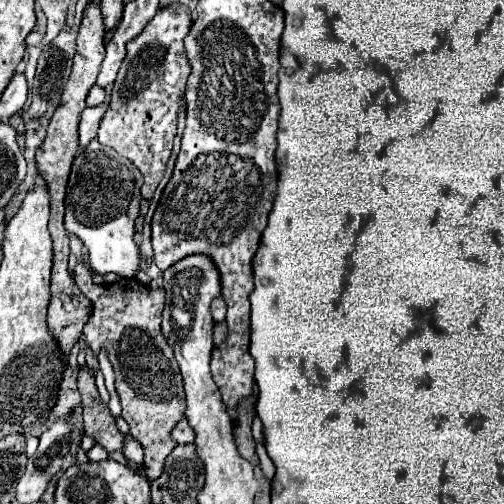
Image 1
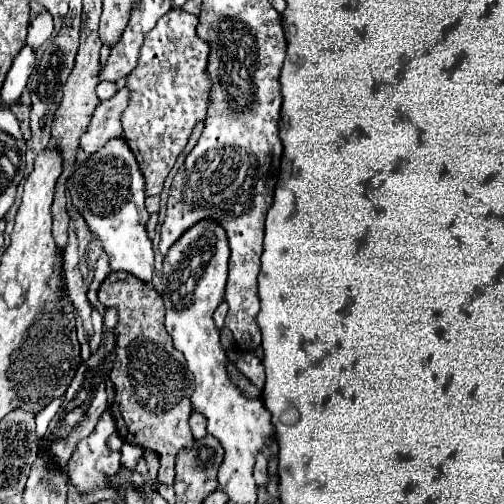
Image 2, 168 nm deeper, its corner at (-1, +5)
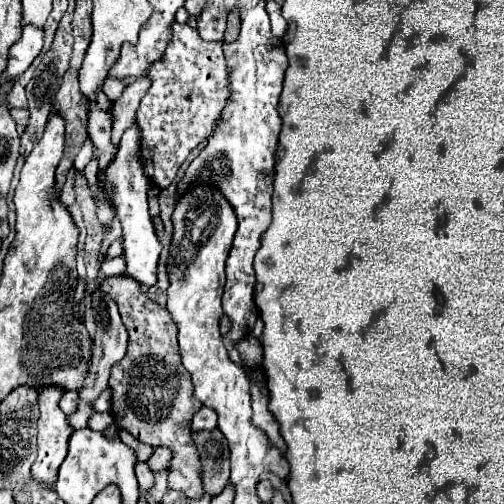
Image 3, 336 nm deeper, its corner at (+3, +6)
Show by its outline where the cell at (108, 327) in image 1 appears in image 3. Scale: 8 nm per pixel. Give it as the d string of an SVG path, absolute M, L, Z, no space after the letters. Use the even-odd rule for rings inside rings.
M111 276L101 284L99 290L109 294L117 302L121 320L123 320L127 332L129 332L127 354L121 362L113 364L111 378L109 378L109 386L113 390L113 398L111 398L113 422L115 422L117 428L123 428L123 430L131 432L143 444L149 444L153 448L157 448L157 446L171 448L173 458L169 462L169 476L167 476L169 488L181 490L189 498L201 498L201 494L203 494L201 478L199 478L201 476L201 462L199 462L197 448L191 440L191 426L189 426L195 410L201 408L201 402L195 400L195 396L193 396L191 374L187 370L183 372L183 368L181 368L181 356L179 356L179 348L177 348L177 328L175 328L169 312L165 308L161 308L157 302L149 300L139 290L139 284L129 276Z

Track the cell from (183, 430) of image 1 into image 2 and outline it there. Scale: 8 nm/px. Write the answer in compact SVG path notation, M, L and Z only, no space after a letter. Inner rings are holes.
M193 411L191 419L189 419L189 425L191 425L191 431L193 431L195 439L203 439L207 435L207 429L205 429L207 427L207 419L201 413Z

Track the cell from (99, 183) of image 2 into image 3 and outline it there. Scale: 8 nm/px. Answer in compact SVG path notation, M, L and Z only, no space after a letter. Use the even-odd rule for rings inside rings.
M135 124L121 138L113 164L109 164L97 176L99 176L99 180L107 182L105 190L113 198L113 210L123 228L121 242L123 242L123 256L127 262L125 274L135 278L139 284L153 286L157 282L157 260L161 254L161 244L155 236L155 228L153 228L153 222L151 222L151 216L147 210L147 192L151 186L149 186L149 178L145 178L143 166L139 162L139 128Z

